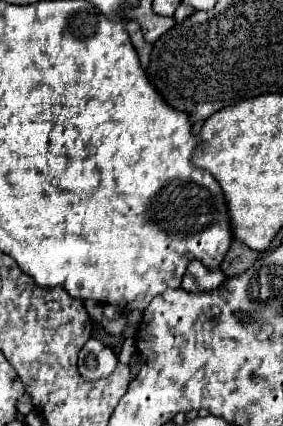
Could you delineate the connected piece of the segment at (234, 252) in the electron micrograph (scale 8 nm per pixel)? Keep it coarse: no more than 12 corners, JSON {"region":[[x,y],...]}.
{"region":[[232,242],[220,270],[238,276],[252,266],[262,252],[242,242]]}

